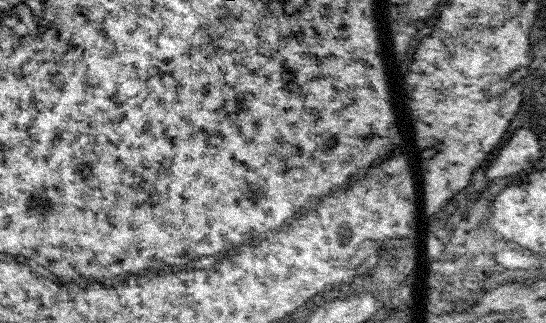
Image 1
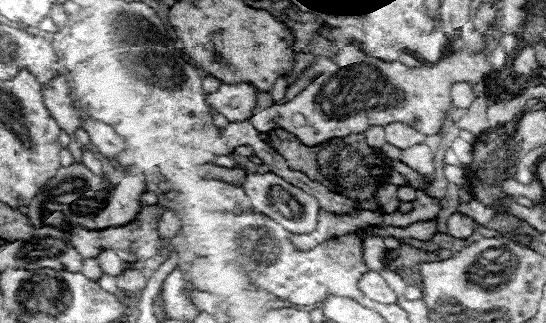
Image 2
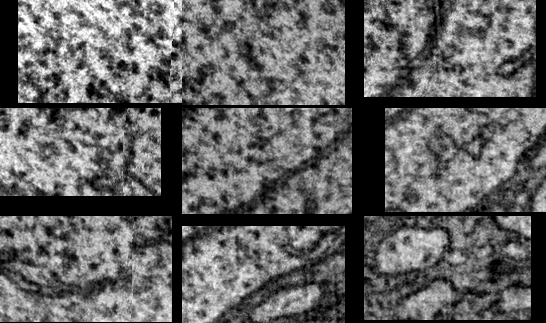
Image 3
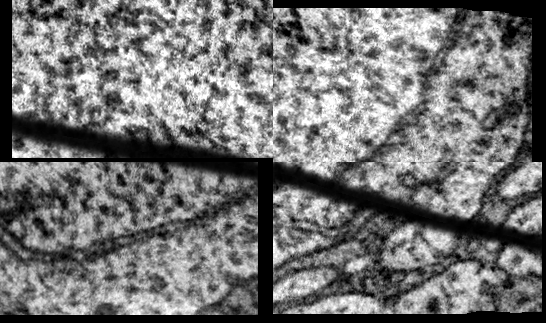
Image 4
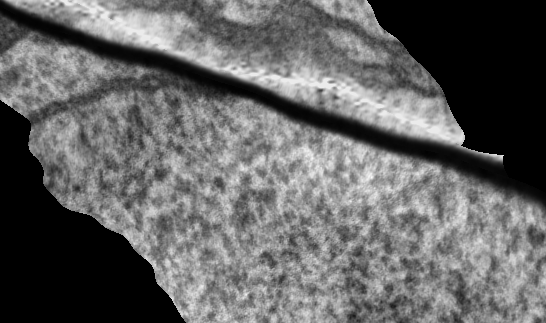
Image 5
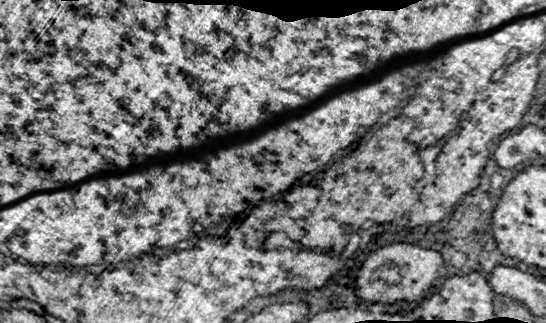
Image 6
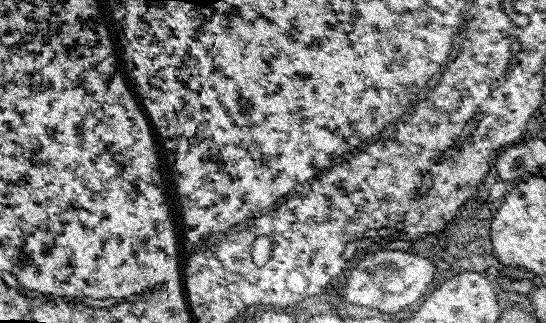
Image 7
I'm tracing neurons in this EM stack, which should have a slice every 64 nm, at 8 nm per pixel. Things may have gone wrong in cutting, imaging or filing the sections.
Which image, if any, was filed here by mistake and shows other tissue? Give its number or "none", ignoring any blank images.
2

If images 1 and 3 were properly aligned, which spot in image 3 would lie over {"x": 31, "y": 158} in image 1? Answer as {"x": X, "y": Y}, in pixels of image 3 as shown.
{"x": 0, "y": 144}

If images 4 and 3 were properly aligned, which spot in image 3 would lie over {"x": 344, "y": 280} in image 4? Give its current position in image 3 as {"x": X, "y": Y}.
{"x": 324, "y": 304}

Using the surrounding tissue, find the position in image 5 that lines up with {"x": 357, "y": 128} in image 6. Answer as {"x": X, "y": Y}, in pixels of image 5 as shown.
{"x": 213, "y": 98}

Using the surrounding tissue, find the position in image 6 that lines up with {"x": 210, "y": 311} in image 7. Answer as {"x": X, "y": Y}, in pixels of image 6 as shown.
{"x": 213, "y": 306}

